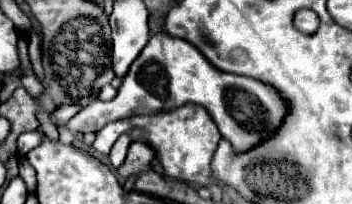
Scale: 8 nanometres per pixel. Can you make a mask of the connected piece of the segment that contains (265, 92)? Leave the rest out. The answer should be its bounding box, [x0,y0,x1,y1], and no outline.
[66,32,288,152]

